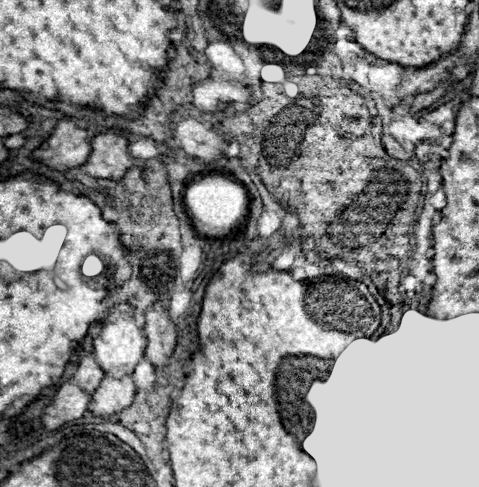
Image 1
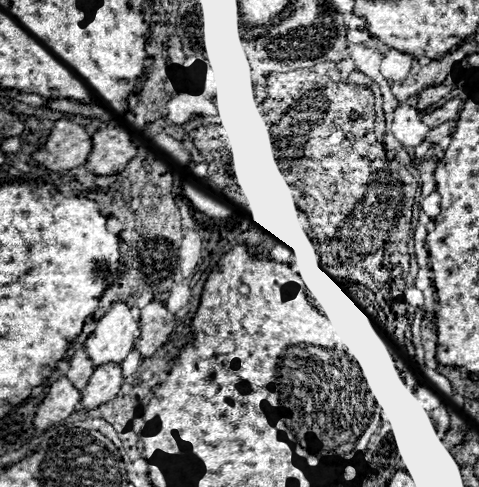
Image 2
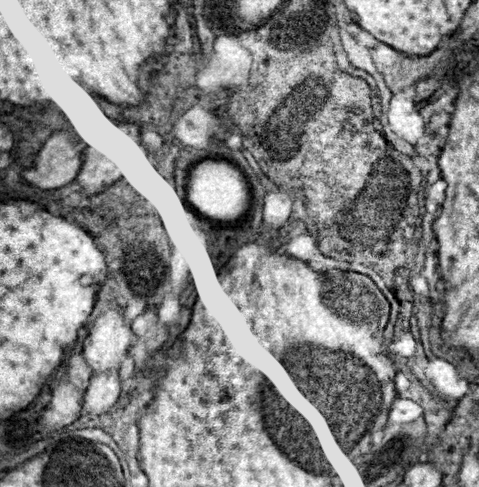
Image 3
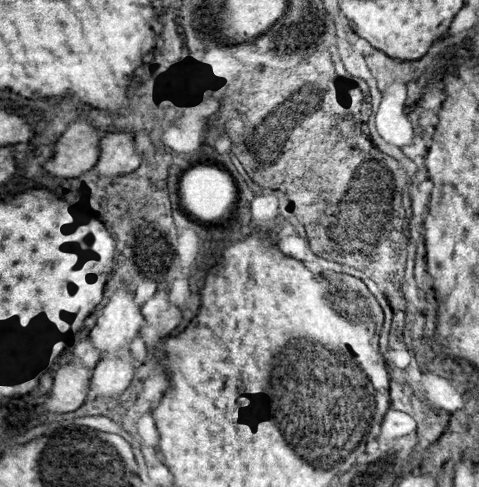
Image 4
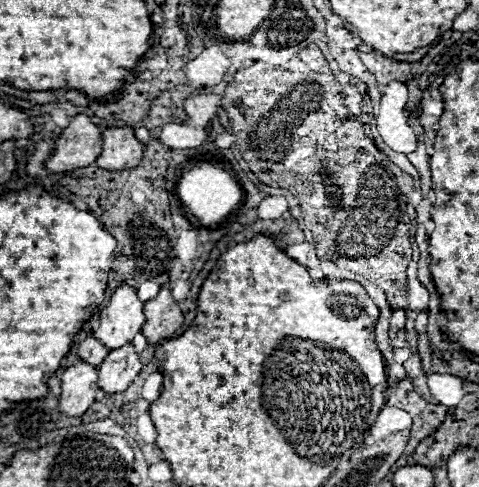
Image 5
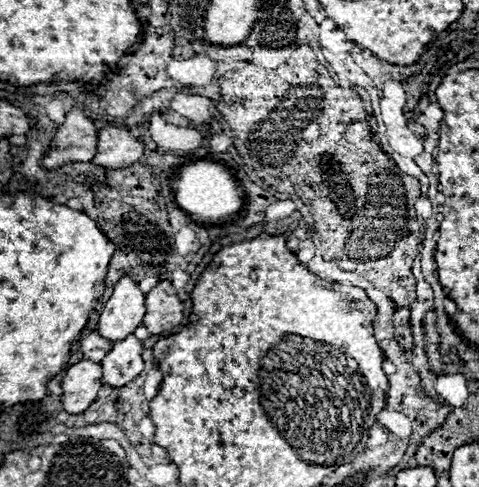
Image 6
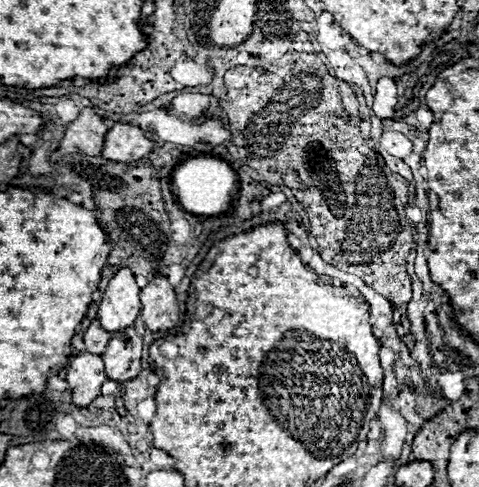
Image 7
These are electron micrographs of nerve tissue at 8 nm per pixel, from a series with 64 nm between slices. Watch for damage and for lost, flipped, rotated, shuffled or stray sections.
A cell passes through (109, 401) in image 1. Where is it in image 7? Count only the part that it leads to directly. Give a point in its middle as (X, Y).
(123, 360)

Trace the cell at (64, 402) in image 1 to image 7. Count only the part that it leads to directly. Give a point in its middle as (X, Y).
(86, 374)

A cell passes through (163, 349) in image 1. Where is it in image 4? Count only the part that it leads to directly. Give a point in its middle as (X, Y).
(162, 317)

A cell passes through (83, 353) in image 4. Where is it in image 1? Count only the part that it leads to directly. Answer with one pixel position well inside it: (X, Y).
(88, 375)

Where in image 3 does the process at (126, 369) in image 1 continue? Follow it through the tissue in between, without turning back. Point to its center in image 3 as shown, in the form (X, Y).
(109, 342)

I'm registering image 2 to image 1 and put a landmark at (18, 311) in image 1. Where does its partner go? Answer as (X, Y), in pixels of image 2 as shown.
(14, 312)

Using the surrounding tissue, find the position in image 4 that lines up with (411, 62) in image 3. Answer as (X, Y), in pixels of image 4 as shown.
(403, 67)

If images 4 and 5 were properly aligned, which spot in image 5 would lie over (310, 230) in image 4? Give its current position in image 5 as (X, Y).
(316, 234)

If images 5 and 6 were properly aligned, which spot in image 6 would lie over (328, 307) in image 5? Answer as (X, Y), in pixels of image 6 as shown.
(329, 309)

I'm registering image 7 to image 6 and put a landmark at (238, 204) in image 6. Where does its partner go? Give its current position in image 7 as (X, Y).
(232, 200)

